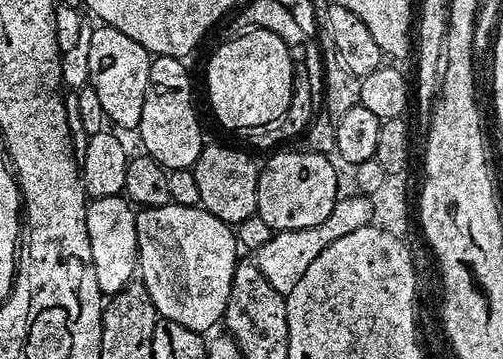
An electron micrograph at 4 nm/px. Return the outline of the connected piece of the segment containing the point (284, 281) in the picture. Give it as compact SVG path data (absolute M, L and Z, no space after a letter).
M357 192L349 197L338 197L335 208L331 208L331 216L327 216L323 224L315 224L311 228L302 230L278 230L270 233L268 235L270 238L258 248L257 255L255 255L259 272L267 276L267 284L271 284L275 292L289 295L291 288L295 288L295 284L303 280L303 272L311 268L315 256L319 256L319 252L327 248L327 244L335 244L339 236L347 236L347 232L355 232L355 228L363 228L374 221L375 206L374 203L372 206L369 202L372 201L368 197Z

